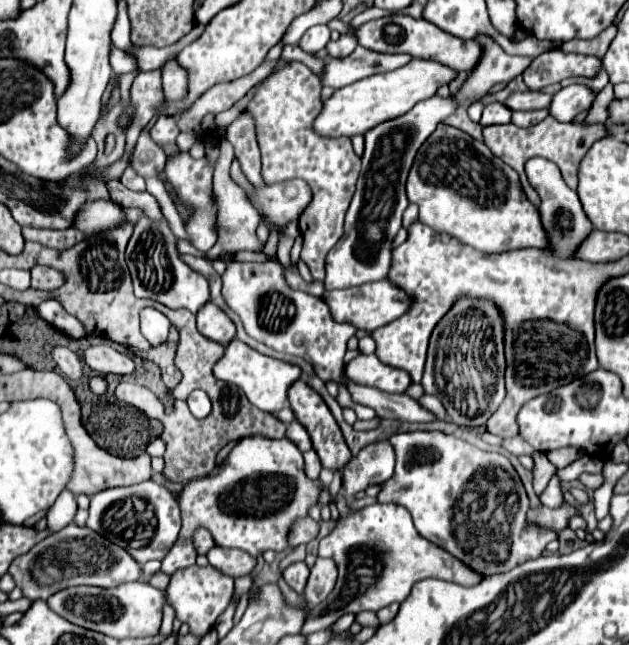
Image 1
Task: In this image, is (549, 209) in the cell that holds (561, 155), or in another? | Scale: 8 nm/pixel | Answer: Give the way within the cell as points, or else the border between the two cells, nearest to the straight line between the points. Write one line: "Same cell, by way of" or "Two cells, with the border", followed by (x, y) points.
Two cells, with the border (528, 161), (534, 157), (543, 157), (553, 161), (560, 168), (566, 185), (569, 185), (573, 190), (577, 190)

